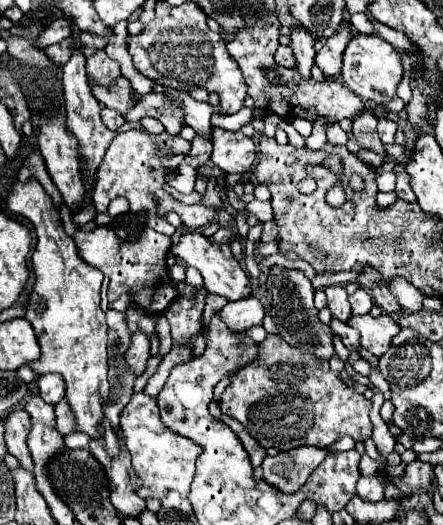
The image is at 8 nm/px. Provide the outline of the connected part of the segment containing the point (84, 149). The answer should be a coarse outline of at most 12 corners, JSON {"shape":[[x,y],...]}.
{"shape":[[76,48],[64,64],[68,130],[90,174],[116,132],[100,120],[100,102],[86,82],[86,58]]}

